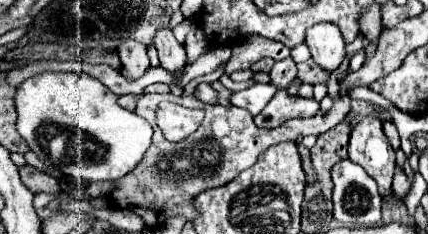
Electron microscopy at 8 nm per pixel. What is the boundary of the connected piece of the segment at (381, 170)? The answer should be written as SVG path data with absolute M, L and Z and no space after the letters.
M367 115L351 129L349 157L377 181L383 197L393 195L391 181L395 171L395 149L389 145L377 117Z

